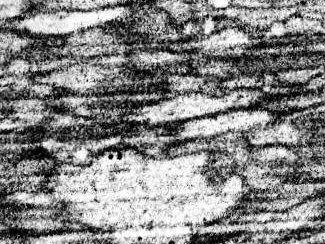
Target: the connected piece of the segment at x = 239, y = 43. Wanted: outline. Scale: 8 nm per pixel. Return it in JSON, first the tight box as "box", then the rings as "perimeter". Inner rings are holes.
{"box":[180,26,254,59],"perimeter":[[[231,26],[216,31],[210,37],[192,37],[192,39],[186,39],[186,41],[180,43],[182,45],[180,49],[202,51],[209,58],[238,59],[241,56],[242,49],[246,49],[253,42],[254,37],[248,35],[245,28]]]}

